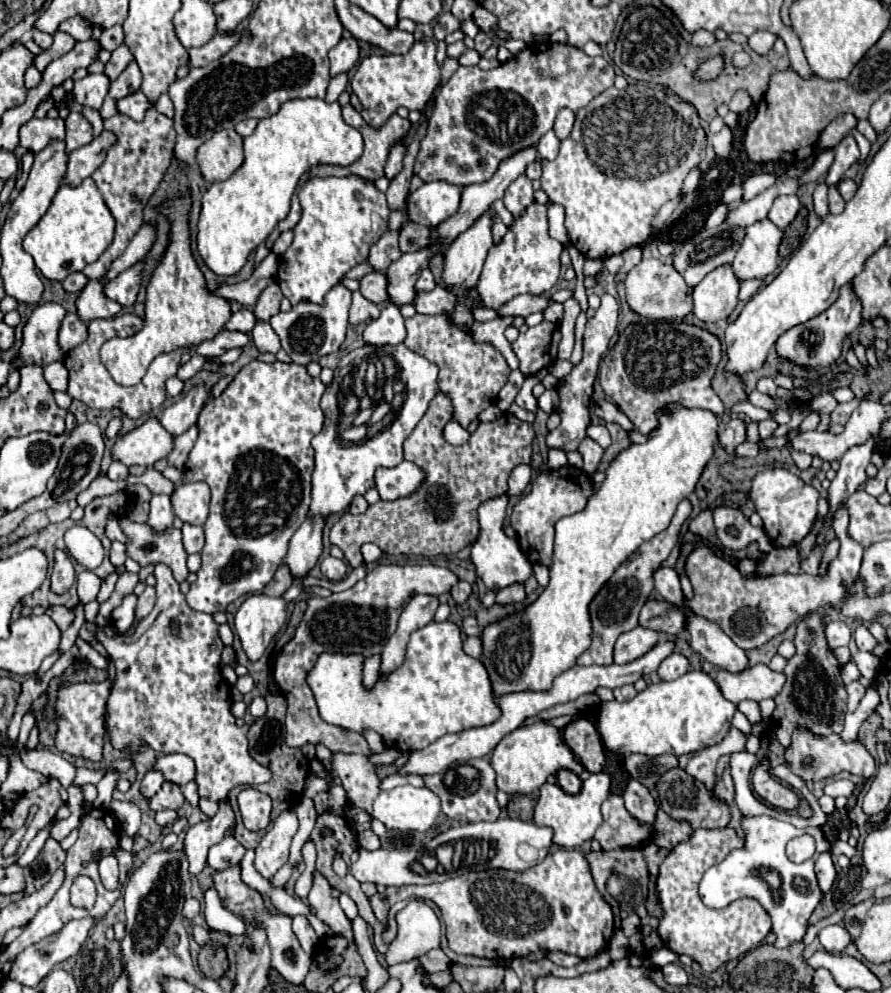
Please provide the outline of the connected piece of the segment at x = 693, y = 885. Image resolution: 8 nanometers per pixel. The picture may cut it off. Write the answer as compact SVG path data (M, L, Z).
M730 827L696 829L694 835L688 841L676 845L660 865L660 875L656 881L658 903L662 909L658 935L674 953L692 957L704 973L712 973L724 963L746 955L750 949L760 945L772 929L770 915L754 899L738 899L724 909L710 909L700 901L698 883L704 871L722 861L732 849L742 845L744 839Z

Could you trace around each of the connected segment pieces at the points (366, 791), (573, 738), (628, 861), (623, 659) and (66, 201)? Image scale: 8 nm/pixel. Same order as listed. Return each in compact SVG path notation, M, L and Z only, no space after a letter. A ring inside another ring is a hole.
M334 753L332 769L346 789L346 797L352 805L372 811L372 801L380 793L380 779L374 773L374 765L368 755L362 753Z
M582 717L572 719L562 731L564 743L588 771L604 769L604 747L596 726Z
M614 849L614 851L600 851L600 853L586 853L586 859L592 869L592 877L596 889L608 901L608 905L618 905L628 915L646 917L646 897L648 897L648 871L642 849Z
M636 627L632 631L626 631L618 637L614 645L614 663L630 663L638 657L642 657L646 651L650 651L658 643L660 635L646 627Z
M88 177L84 179L80 185L72 187L72 185L60 185L58 193L52 199L50 209L46 211L46 215L36 223L34 229L30 229L24 237L24 249L26 253L32 255L36 267L40 269L40 273L46 279L54 279L54 281L64 281L70 273L74 271L82 271L88 263L96 261L112 243L114 237L114 217L110 213L110 209L106 207L98 187L94 185L94 181Z

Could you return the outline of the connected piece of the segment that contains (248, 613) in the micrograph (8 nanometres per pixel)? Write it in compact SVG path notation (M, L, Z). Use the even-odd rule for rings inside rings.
M264 593L250 595L234 615L236 633L250 661L258 661L286 621L286 601Z

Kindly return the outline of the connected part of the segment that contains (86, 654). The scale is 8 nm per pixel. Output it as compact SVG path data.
M78 639L76 645L78 645L78 649L80 649L80 657L86 659L90 665L94 665L96 669L108 669L108 659L104 659L104 657L102 657L100 653L96 653L94 649L88 649L88 643L86 643L86 641Z

